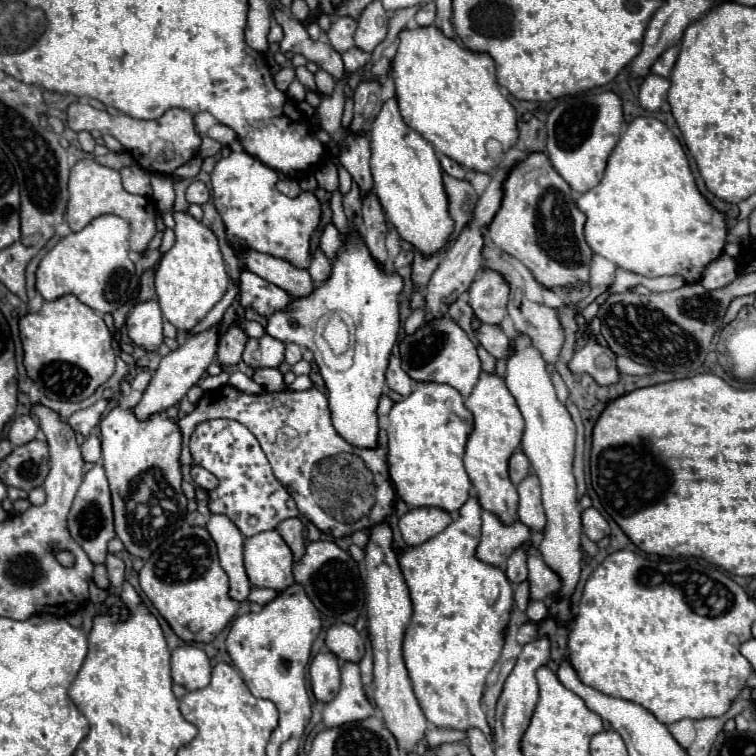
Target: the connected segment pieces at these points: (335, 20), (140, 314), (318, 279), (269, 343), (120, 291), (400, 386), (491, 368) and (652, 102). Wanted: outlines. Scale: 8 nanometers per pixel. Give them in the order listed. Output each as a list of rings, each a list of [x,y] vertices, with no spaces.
[[[320,15],[318,17],[320,29],[326,33],[330,45],[338,53],[346,53],[354,47],[354,31],[356,31],[356,19],[352,17],[334,17],[334,15]]]
[[[146,301],[136,305],[126,319],[128,337],[132,343],[144,351],[156,351],[162,341],[162,313],[158,301]]]
[[[320,249],[314,253],[314,259],[312,259],[312,265],[308,267],[308,273],[314,279],[314,283],[318,283],[318,285],[330,277],[332,263],[326,259],[326,255]]]
[[[264,335],[260,339],[248,339],[244,349],[244,363],[256,367],[278,367],[284,361],[284,343]]]
[[[100,215],[88,223],[82,231],[70,233],[60,239],[40,261],[36,271],[36,291],[46,299],[58,299],[62,295],[76,295],[90,309],[106,315],[114,313],[132,297],[138,275],[130,261],[128,245],[130,225],[118,215]]]
[[[390,357],[390,365],[388,365],[388,371],[386,371],[386,385],[388,385],[388,389],[400,393],[402,397],[406,397],[406,395],[410,395],[414,391],[414,383],[402,371],[398,357]]]
[[[478,347],[478,355],[480,355],[480,361],[482,361],[482,371],[494,373],[496,371],[496,359],[482,347]]]
[[[648,75],[640,87],[640,105],[648,111],[670,111],[666,101],[670,81],[660,75]]]

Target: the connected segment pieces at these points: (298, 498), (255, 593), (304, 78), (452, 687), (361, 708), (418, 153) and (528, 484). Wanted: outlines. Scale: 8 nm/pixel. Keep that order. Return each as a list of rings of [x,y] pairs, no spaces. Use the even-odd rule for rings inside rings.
[[[226,385],[222,389],[204,393],[200,397],[200,401],[196,403],[194,411],[184,415],[182,419],[178,419],[178,427],[182,433],[182,453],[180,453],[182,465],[192,463],[192,457],[188,451],[188,439],[192,435],[194,427],[200,421],[216,419],[216,417],[236,419],[254,433],[254,437],[258,439],[260,447],[264,449],[264,453],[268,457],[278,481],[294,497],[300,513],[306,519],[310,519],[320,531],[326,531],[332,537],[344,537],[344,535],[350,535],[352,531],[368,529],[368,527],[384,521],[394,511],[394,489],[392,489],[392,483],[388,477],[388,465],[384,461],[384,457],[386,457],[386,433],[380,431],[380,439],[378,439],[376,449],[368,449],[368,451],[366,449],[354,449],[332,427],[330,411],[328,411],[328,399],[316,387],[310,387],[308,391],[280,391],[280,393],[248,395],[248,393],[242,393],[242,391]]]
[[[252,589],[248,601],[254,601],[254,603],[260,603],[260,605],[266,605],[266,603],[270,603],[274,597],[276,597],[276,593],[274,593],[272,589]]]
[[[294,67],[294,71],[296,71],[296,79],[302,83],[302,85],[306,85],[308,89],[314,89],[316,85],[314,85],[314,75],[306,69],[306,67]]]
[[[472,495],[442,533],[398,555],[414,605],[402,653],[414,695],[434,727],[458,731],[478,727],[490,737],[482,695],[486,675],[504,645],[514,591],[502,569],[490,567],[474,555],[480,537],[480,513],[482,509]]]
[[[342,663],[342,685],[332,701],[324,705],[322,721],[326,727],[340,727],[344,723],[362,721],[376,715],[376,709],[368,703],[360,681],[358,665]]]
[[[396,99],[382,105],[370,131],[370,151],[374,193],[380,199],[386,219],[396,227],[404,241],[414,245],[424,257],[432,257],[448,243],[454,231],[454,221],[450,221],[446,209],[442,167],[432,145],[402,121]]]
[[[528,475],[520,485],[518,485],[518,495],[520,495],[520,505],[518,505],[518,519],[532,531],[544,531],[546,525],[546,515],[540,499],[540,483],[536,475]]]

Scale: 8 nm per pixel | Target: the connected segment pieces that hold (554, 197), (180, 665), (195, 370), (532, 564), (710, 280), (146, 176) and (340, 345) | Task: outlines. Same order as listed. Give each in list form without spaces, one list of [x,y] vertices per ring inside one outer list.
[[[534,151],[520,159],[504,179],[502,191],[502,205],[486,229],[492,243],[524,263],[546,289],[590,285],[592,249],[584,239],[586,215],[576,207],[570,185],[552,167],[548,155]]]
[[[182,645],[174,649],[170,667],[174,683],[186,687],[188,691],[202,689],[210,683],[210,661],[206,653],[194,645]]]
[[[212,327],[204,333],[194,335],[192,339],[188,339],[182,347],[178,347],[176,351],[170,351],[172,355],[166,355],[160,363],[160,367],[154,371],[150,385],[146,387],[140,403],[132,409],[138,421],[146,421],[150,419],[154,413],[166,411],[168,407],[176,405],[192,385],[198,383],[198,379],[204,375],[204,371],[208,369],[208,365],[212,363],[214,355],[216,355],[216,347],[218,347],[218,329]]]
[[[540,555],[528,557],[528,583],[530,583],[530,599],[532,601],[546,601],[552,593],[560,589],[558,575],[548,569],[548,565],[540,559]]]
[[[722,255],[718,261],[712,261],[706,267],[706,273],[702,277],[702,285],[706,289],[722,289],[728,283],[732,283],[740,273],[740,259],[730,259]]]
[[[140,165],[124,167],[124,169],[120,169],[120,175],[122,175],[124,189],[126,189],[128,193],[142,195],[142,197],[150,197],[150,195],[152,195],[152,187],[150,187],[150,173],[148,173],[146,169],[142,169]]]
[[[332,317],[332,319],[328,321],[328,325],[326,325],[324,331],[322,331],[322,337],[328,341],[328,345],[332,347],[332,351],[334,351],[336,355],[346,353],[346,351],[350,349],[350,335],[348,335],[348,329],[346,329],[346,325],[342,323],[340,317]]]

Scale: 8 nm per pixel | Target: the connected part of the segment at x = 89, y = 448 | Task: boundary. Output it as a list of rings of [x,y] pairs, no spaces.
[[[90,435],[84,443],[82,443],[82,457],[84,457],[84,461],[90,461],[90,463],[94,463],[94,461],[100,461],[100,439],[96,437],[96,435]]]

